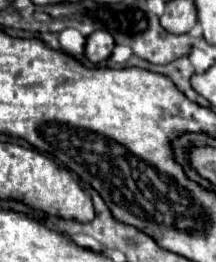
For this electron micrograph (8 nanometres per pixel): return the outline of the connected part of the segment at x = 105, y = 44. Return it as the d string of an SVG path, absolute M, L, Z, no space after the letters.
M94 31L92 35L86 37L86 57L92 63L106 61L112 55L114 49L114 37L108 31Z

